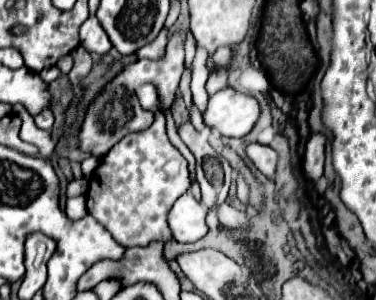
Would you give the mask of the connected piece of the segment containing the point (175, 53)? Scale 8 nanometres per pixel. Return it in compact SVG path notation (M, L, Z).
M186 29L182 33L174 33L168 41L168 53L160 61L140 59L130 63L114 81L106 85L106 89L94 99L86 113L86 121L80 131L80 147L92 155L106 155L124 135L144 131L152 125L154 115L150 111L144 111L136 99L136 87L140 83L152 83L155 86L160 110L171 107L176 91L179 87L182 71L184 71L184 43L186 43Z

